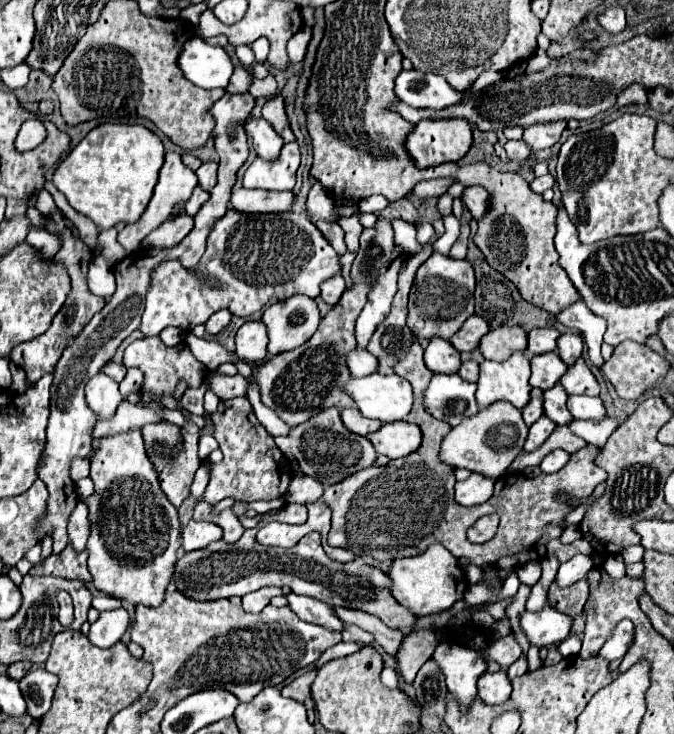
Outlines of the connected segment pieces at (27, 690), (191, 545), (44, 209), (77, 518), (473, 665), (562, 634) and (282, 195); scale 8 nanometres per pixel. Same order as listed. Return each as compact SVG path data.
M34 668L20 680L20 690L32 718L42 718L50 710L56 684L58 678L44 668Z
M190 520L182 532L182 546L186 552L202 550L212 542L222 540L222 528L214 522L196 522Z
M40 190L40 192L38 192L34 206L36 206L44 216L46 216L46 214L54 214L54 210L60 212L60 208L56 206L56 202L54 202L54 198L52 198L52 194L50 194L48 190Z
M78 502L70 516L68 538L76 550L80 550L80 552L86 550L86 542L90 538L90 518L88 518L88 510L86 510L84 502Z
M438 644L432 658L436 660L438 666L442 666L448 690L454 696L454 700L458 702L462 714L468 714L470 706L478 698L476 682L486 672L486 664L482 656L462 646Z
M546 606L540 612L524 612L518 616L520 626L530 642L530 646L542 648L550 644L558 644L570 636L572 618Z
M240 188L232 192L230 208L246 214L262 212L290 212L294 206L294 192L268 192L268 190L246 190Z

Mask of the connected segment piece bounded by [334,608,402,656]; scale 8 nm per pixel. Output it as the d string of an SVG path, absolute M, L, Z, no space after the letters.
M334 608L334 612L338 614L338 618L342 618L344 624L356 624L362 630L370 632L374 636L374 642L380 644L388 654L396 654L400 642L402 642L402 634L398 630L386 628L382 624L380 618L374 618L372 614L360 612L360 610L350 610L350 608Z

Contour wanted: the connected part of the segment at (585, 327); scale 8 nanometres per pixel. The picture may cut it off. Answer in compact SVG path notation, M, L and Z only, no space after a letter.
M578 300L574 306L568 306L566 310L562 310L556 318L564 326L582 332L586 346L588 346L588 356L590 356L592 364L600 368L604 364L600 346L602 346L602 336L606 332L606 320L602 316L596 316L592 310L588 310L588 306L582 300Z

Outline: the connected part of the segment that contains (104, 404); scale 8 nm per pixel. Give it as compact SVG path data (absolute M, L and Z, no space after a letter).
M98 372L86 384L86 402L100 420L110 420L116 414L120 400L122 396L118 392L118 384L104 372Z

